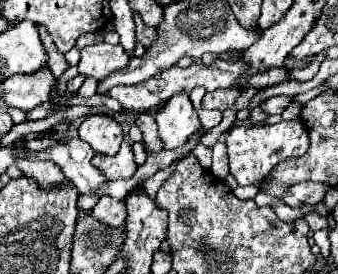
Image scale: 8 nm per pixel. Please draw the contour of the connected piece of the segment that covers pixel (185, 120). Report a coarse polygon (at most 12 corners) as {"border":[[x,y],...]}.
{"border":[[174,95],[156,115],[164,149],[202,127],[188,99]]}

